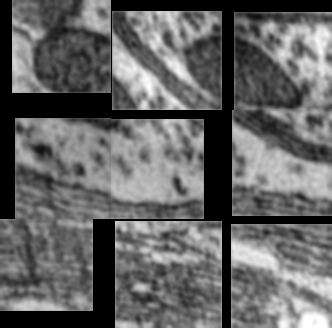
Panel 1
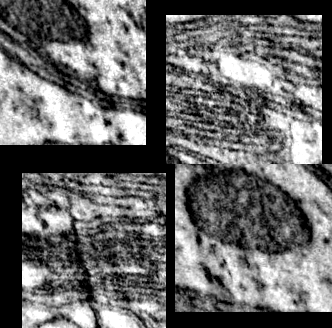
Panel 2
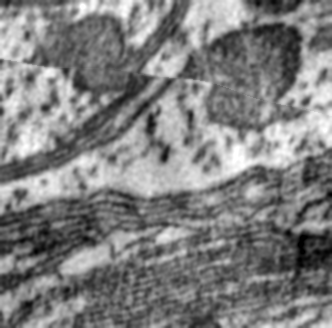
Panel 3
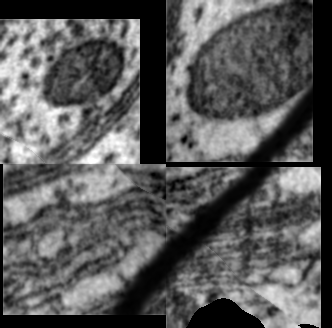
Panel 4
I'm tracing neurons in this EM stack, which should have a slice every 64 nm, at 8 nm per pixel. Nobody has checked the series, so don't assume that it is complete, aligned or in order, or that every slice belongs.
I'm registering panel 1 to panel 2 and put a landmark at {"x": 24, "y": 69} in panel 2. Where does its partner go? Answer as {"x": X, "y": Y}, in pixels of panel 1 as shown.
{"x": 189, "y": 123}

